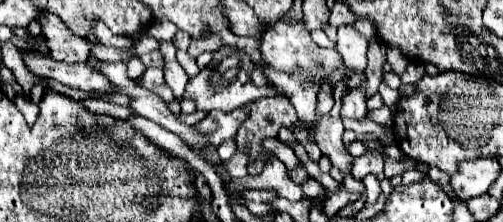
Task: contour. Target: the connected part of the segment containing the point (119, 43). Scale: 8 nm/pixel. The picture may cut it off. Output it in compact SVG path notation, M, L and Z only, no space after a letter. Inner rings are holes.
M100 20L94 21L91 28L93 34L103 45L114 46L115 48L131 48L134 45L130 38L112 33Z

